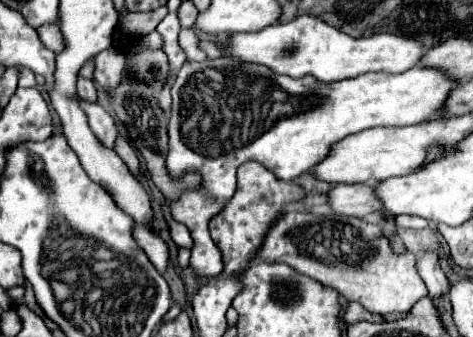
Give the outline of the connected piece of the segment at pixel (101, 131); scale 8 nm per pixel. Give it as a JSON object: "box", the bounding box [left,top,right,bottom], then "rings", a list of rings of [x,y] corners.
{"box":[80,99,118,149],"rings":[[[80,99],[80,105],[86,111],[90,129],[98,137],[98,141],[108,149],[114,149],[116,139],[118,139],[118,127],[116,127],[114,117],[108,115],[98,103],[86,103]]]}

